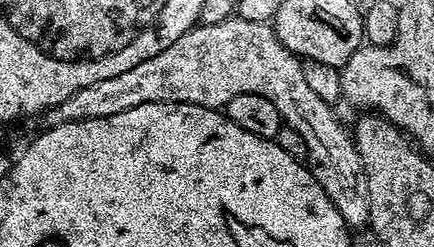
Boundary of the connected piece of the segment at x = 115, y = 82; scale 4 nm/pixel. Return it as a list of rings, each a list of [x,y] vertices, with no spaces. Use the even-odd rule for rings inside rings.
[[[232,16],[221,24],[205,26],[196,24],[185,31],[165,52],[157,52],[157,56],[149,56],[149,60],[141,60],[141,64],[129,68],[129,72],[121,72],[118,76],[109,76],[109,80],[97,80],[97,84],[89,84],[89,88],[81,88],[69,96],[69,100],[61,100],[59,106],[46,111],[41,121],[44,127],[60,126],[66,122],[84,122],[117,116],[117,112],[125,112],[129,108],[137,108],[137,104],[153,104],[154,102],[180,102],[204,106],[210,110],[219,110],[233,100],[233,96],[242,96],[245,92],[257,92],[257,96],[265,96],[277,104],[277,112],[281,112],[284,123],[292,126],[310,147],[309,154],[315,163],[309,169],[314,174],[317,184],[325,188],[325,196],[333,200],[333,208],[341,212],[341,220],[345,220],[348,228],[363,228],[369,223],[369,184],[365,180],[365,168],[361,164],[359,150],[355,146],[352,131],[339,123],[333,106],[309,88],[308,81],[302,72],[302,61],[285,49],[274,29],[266,22],[250,22],[238,16]]]

